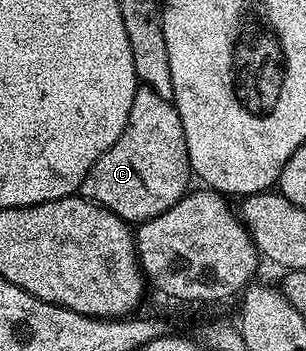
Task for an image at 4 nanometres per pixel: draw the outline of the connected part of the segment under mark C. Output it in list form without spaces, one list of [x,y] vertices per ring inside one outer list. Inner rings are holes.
[[[140,86],[133,94],[129,122],[121,138],[93,162],[89,174],[79,183],[79,192],[83,199],[100,204],[128,224],[138,226],[144,220],[157,218],[157,214],[165,214],[169,206],[177,206],[192,187],[191,180],[185,130],[174,103],[161,98],[157,90]]]

